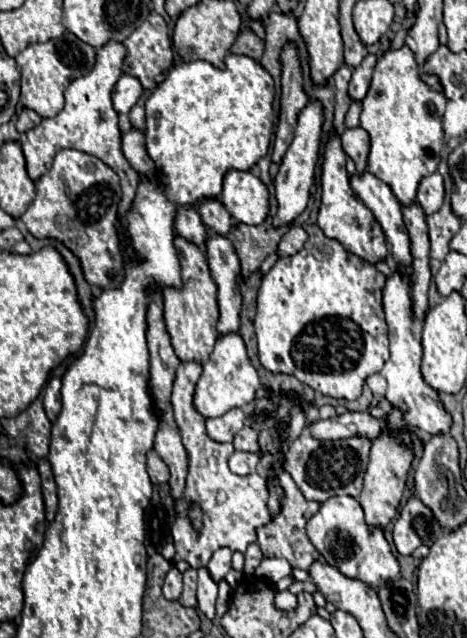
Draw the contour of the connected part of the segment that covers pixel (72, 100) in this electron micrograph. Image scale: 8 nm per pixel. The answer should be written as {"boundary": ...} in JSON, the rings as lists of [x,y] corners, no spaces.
{"boundary":[[[108,42],[106,46],[102,46],[96,52],[96,66],[92,68],[92,72],[84,78],[76,78],[70,82],[68,90],[66,90],[66,104],[64,108],[54,116],[54,118],[46,118],[42,120],[36,128],[28,130],[22,138],[22,150],[26,156],[26,168],[28,168],[28,176],[32,180],[38,180],[40,176],[44,176],[50,166],[52,160],[56,156],[56,152],[60,148],[74,148],[80,152],[86,152],[90,156],[100,158],[104,164],[108,164],[122,180],[122,202],[118,206],[118,220],[120,220],[120,228],[126,228],[126,214],[132,208],[132,200],[136,196],[136,188],[140,182],[138,172],[130,166],[130,162],[124,158],[122,154],[122,134],[118,128],[118,114],[112,108],[112,88],[116,84],[116,80],[122,74],[120,64],[124,62],[124,46],[118,42]]]}

